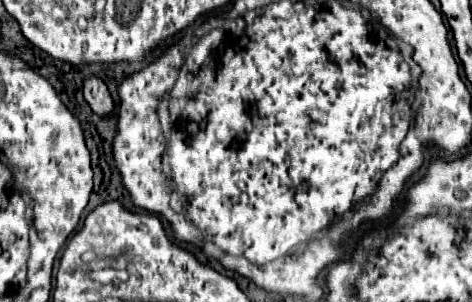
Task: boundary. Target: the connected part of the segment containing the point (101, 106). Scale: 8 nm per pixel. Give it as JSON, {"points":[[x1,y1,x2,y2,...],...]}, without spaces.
{"points":[[90,76,88,80,84,80,84,98,92,108,92,112,102,118,114,112,114,98,110,96,106,84,96,76]]}

